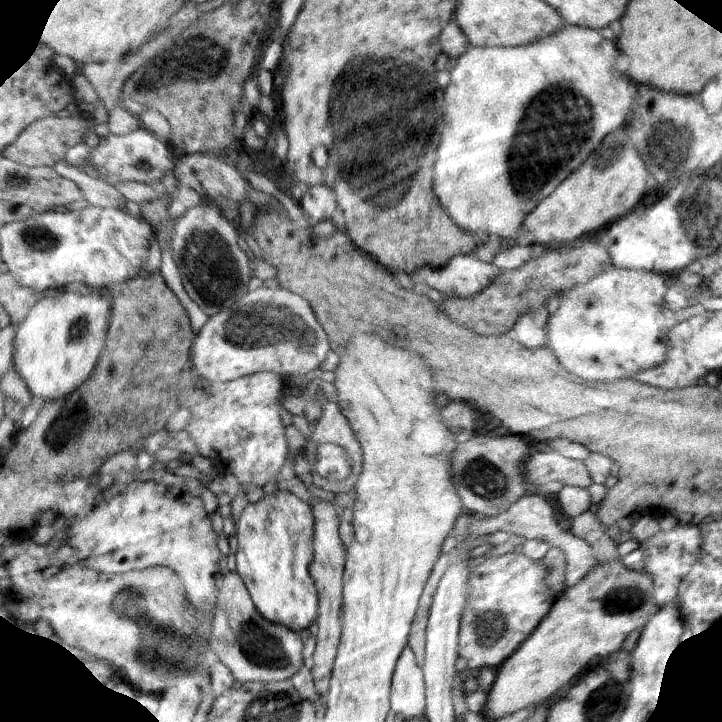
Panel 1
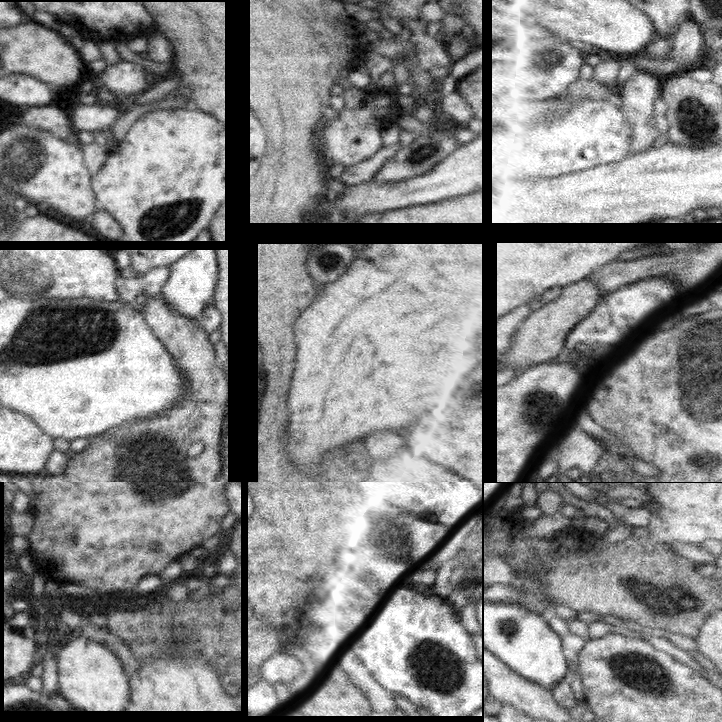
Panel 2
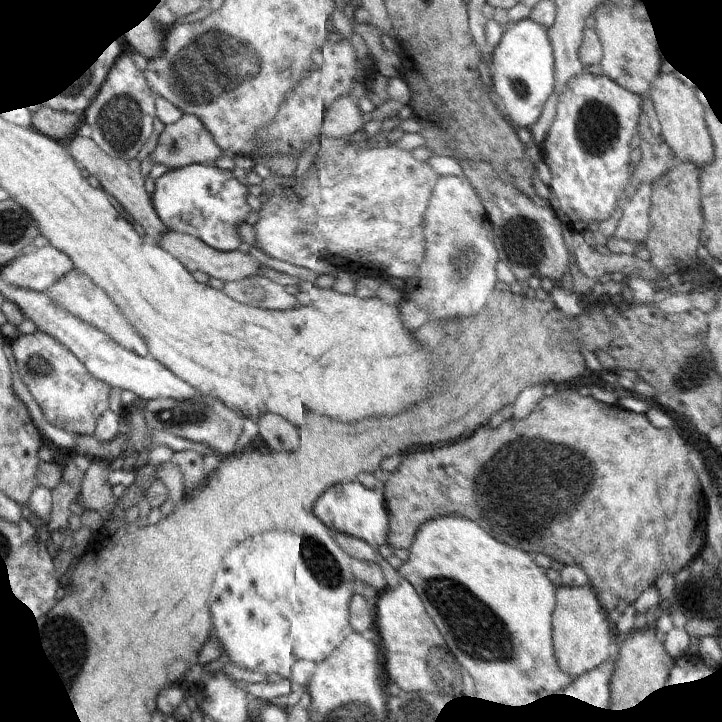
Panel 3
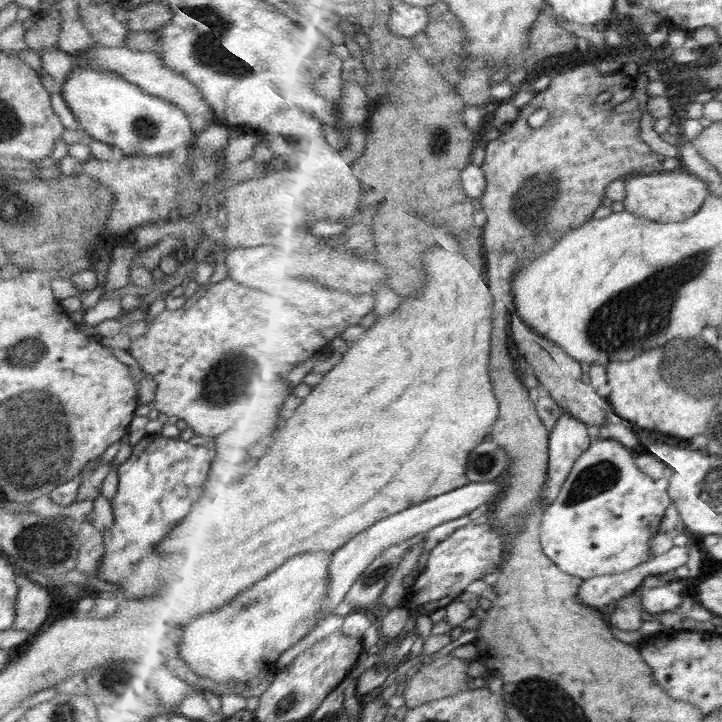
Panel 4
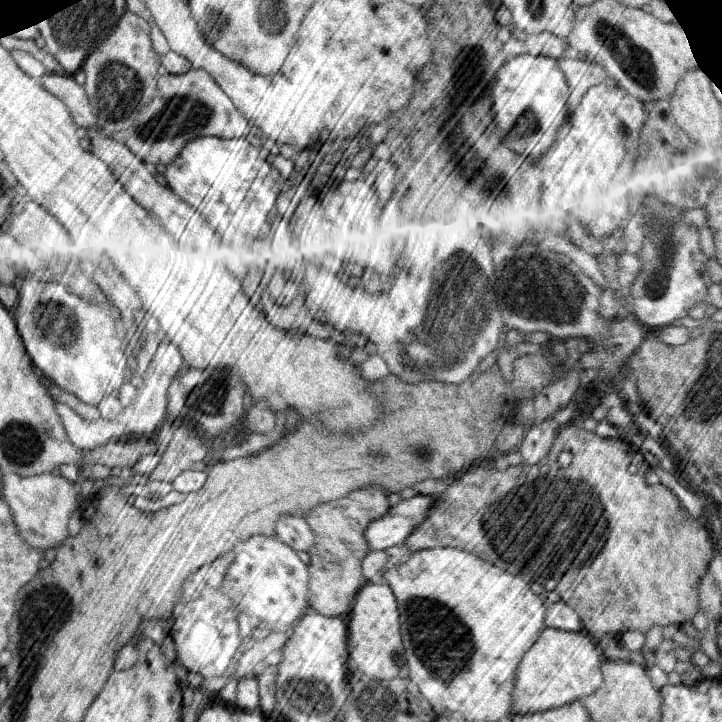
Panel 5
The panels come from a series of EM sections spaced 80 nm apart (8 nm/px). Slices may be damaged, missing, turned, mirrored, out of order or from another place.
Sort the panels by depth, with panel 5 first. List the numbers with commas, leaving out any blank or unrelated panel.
5, 1, 3, 2, 4

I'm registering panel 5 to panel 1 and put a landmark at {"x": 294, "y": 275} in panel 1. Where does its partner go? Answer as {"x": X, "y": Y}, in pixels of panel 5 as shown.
{"x": 496, "y": 378}

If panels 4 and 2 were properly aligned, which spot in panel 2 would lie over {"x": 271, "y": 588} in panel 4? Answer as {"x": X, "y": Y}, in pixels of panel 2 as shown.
{"x": 540, "y": 168}

